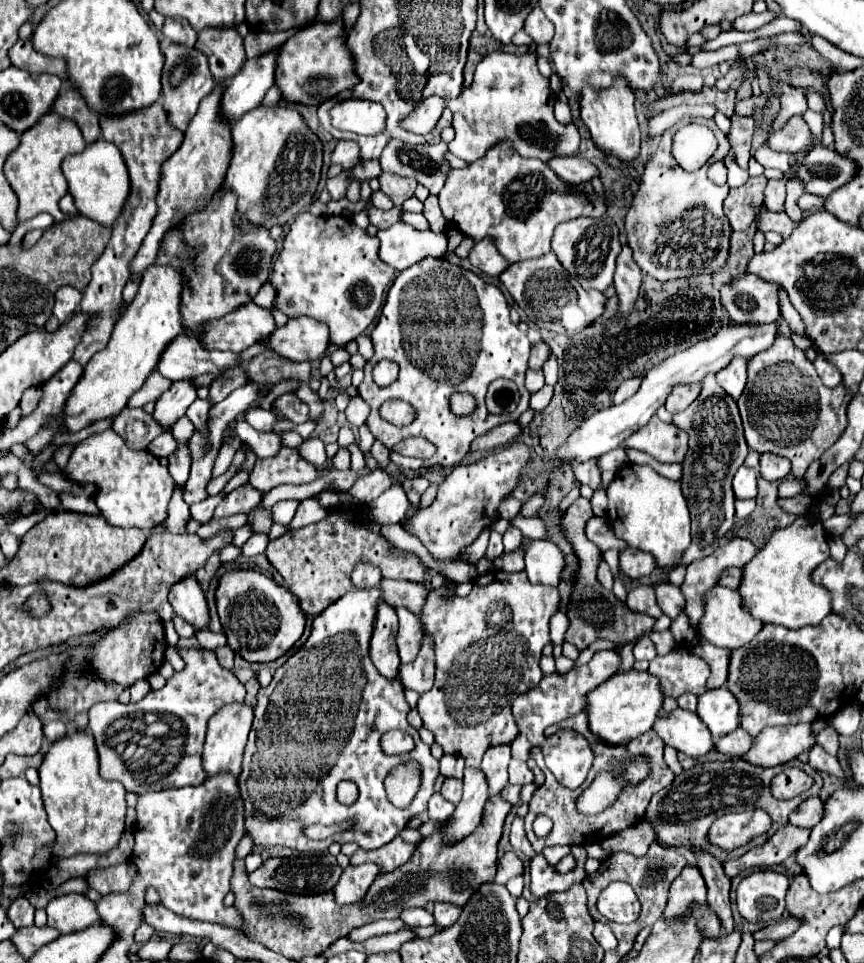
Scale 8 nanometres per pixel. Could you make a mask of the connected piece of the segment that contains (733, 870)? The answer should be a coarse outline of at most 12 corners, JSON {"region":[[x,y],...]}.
{"region":[[790,823],[738,861],[726,861],[732,879],[742,871],[780,865],[811,830]]}

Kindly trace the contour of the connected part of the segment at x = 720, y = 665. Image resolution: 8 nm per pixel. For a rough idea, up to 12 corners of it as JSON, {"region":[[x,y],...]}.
{"region":[[696,637],[692,651],[710,665],[708,689],[722,687],[728,679],[728,655]]}

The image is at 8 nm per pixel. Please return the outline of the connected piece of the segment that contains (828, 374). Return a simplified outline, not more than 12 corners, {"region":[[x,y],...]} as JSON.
{"region":[[816,357],[814,367],[826,387],[842,381],[840,373],[824,357]]}

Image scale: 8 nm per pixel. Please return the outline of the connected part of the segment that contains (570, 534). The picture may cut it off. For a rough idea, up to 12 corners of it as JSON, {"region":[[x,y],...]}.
{"region":[[590,501],[566,511],[566,537],[580,557],[566,641],[624,647],[652,633],[654,619],[626,609],[596,581],[598,547],[584,535]]}

